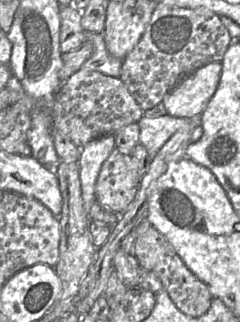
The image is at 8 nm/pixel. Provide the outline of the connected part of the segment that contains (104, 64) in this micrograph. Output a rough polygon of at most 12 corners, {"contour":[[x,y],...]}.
{"contour":[[85,31],[93,53],[81,69],[119,78],[123,60],[108,52],[103,33]]}

